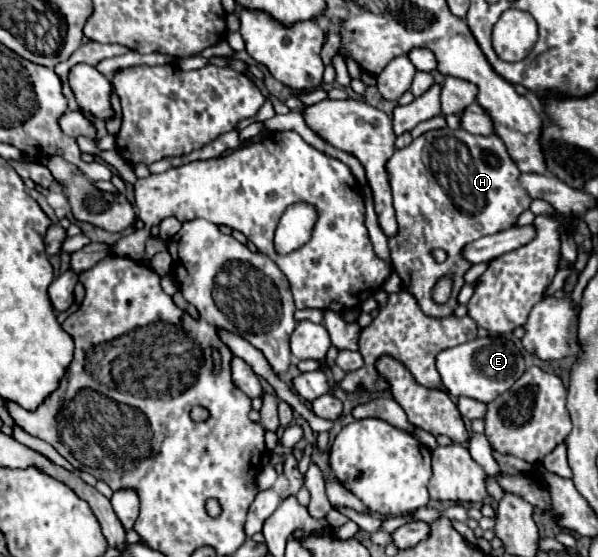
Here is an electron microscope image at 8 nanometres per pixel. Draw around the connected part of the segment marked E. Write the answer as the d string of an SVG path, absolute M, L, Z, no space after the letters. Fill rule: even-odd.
M478 337L458 347L446 349L436 357L436 367L450 395L472 397L482 403L490 403L500 393L508 391L526 371L520 349L506 337Z

